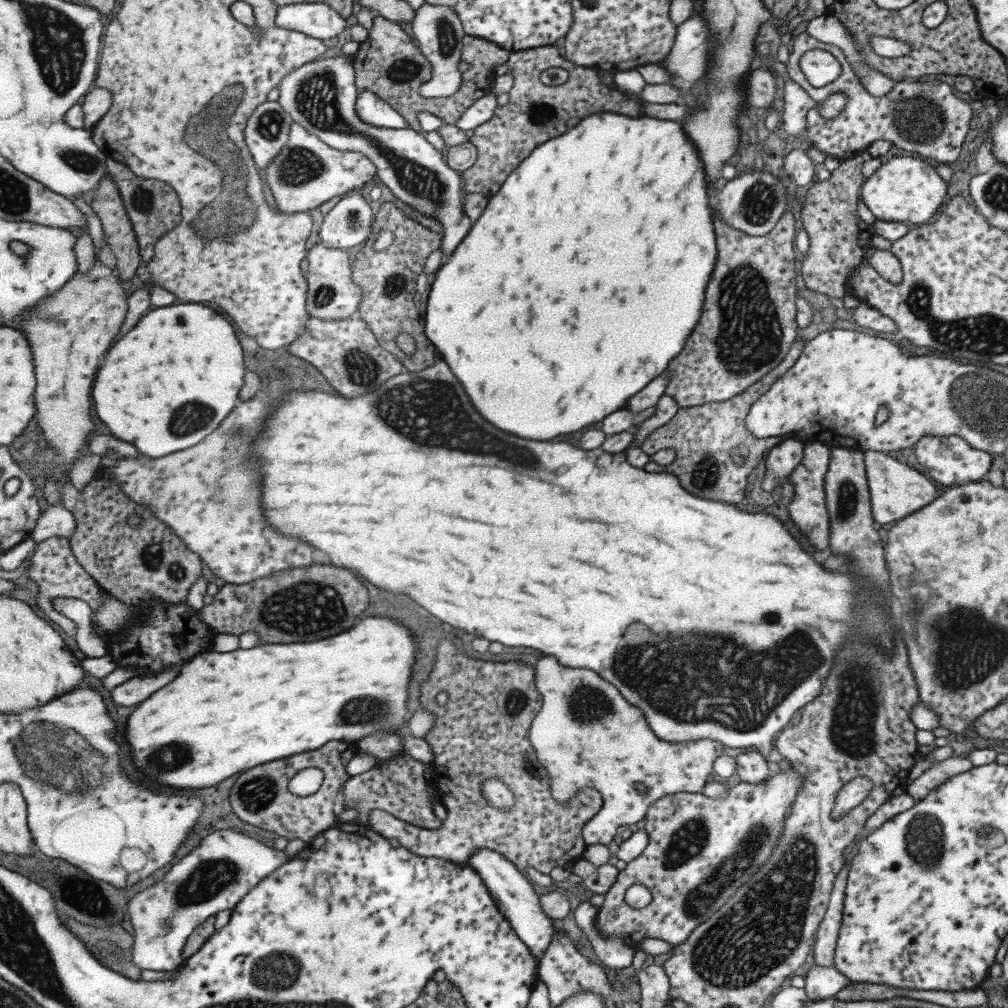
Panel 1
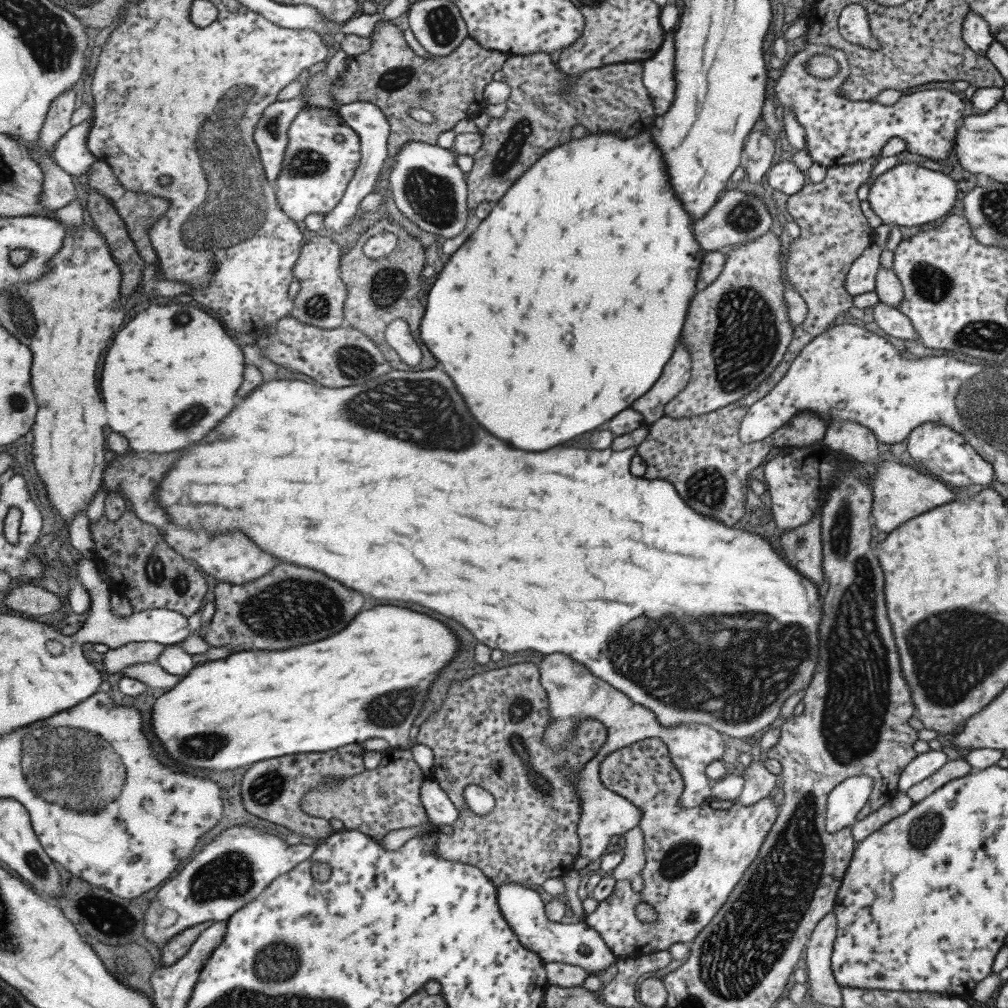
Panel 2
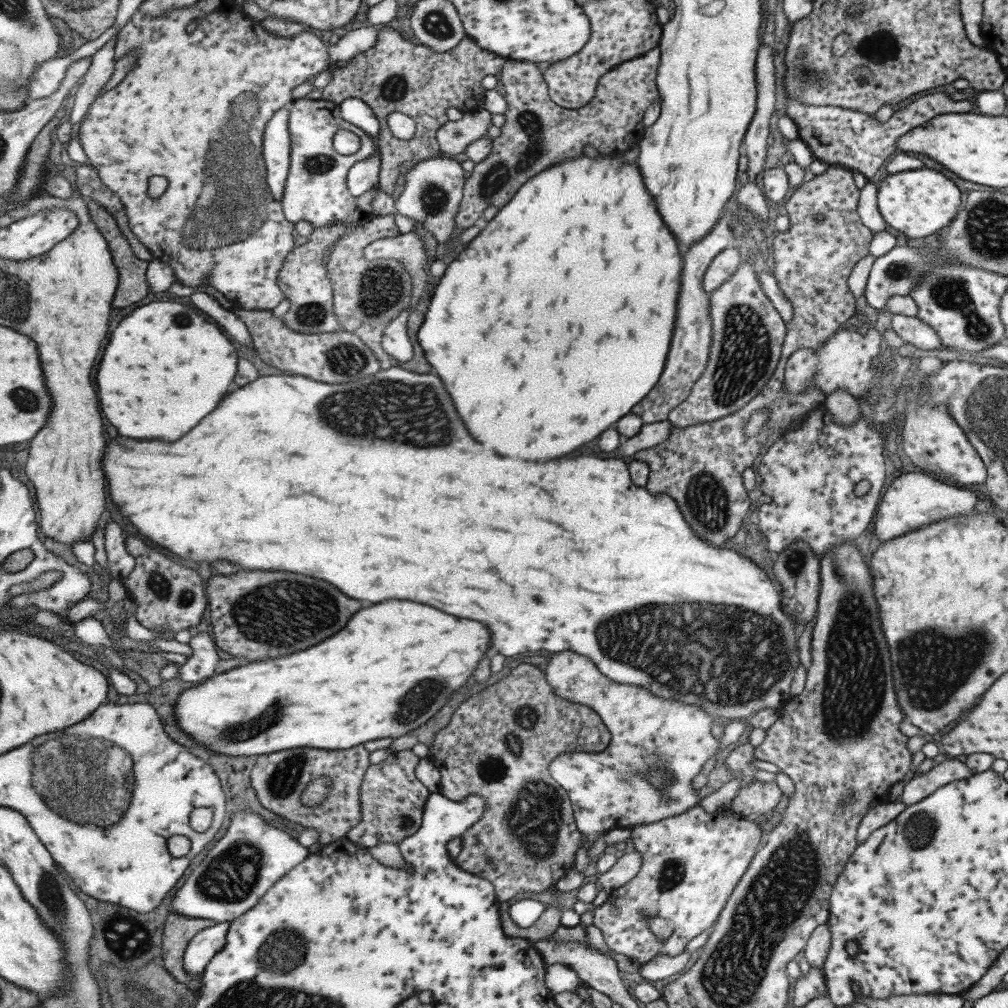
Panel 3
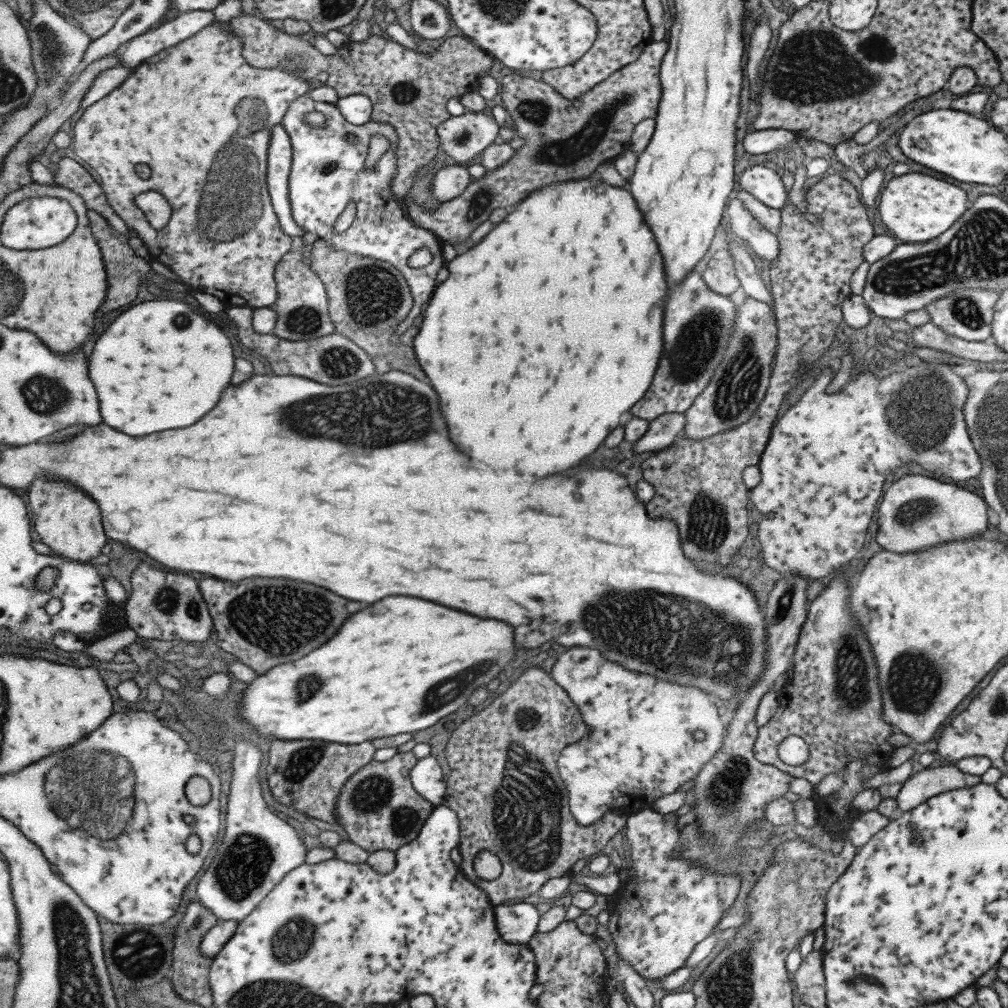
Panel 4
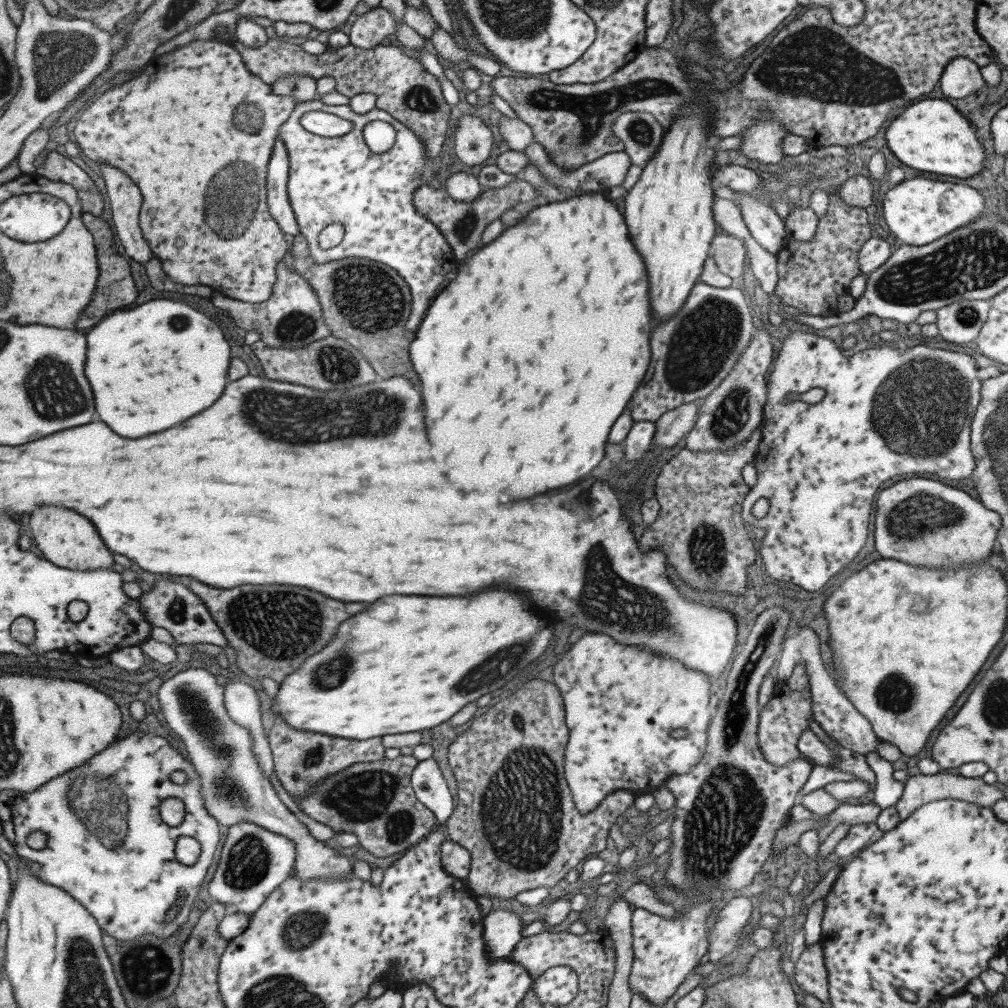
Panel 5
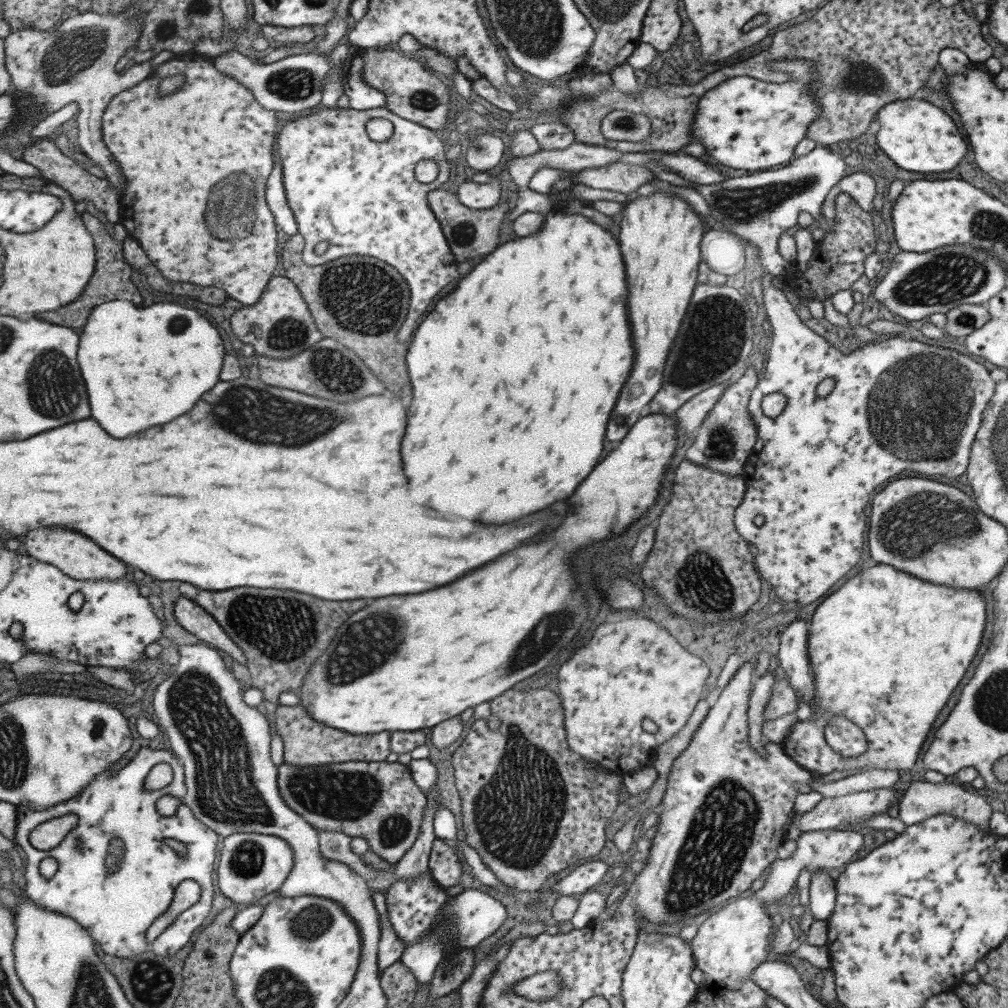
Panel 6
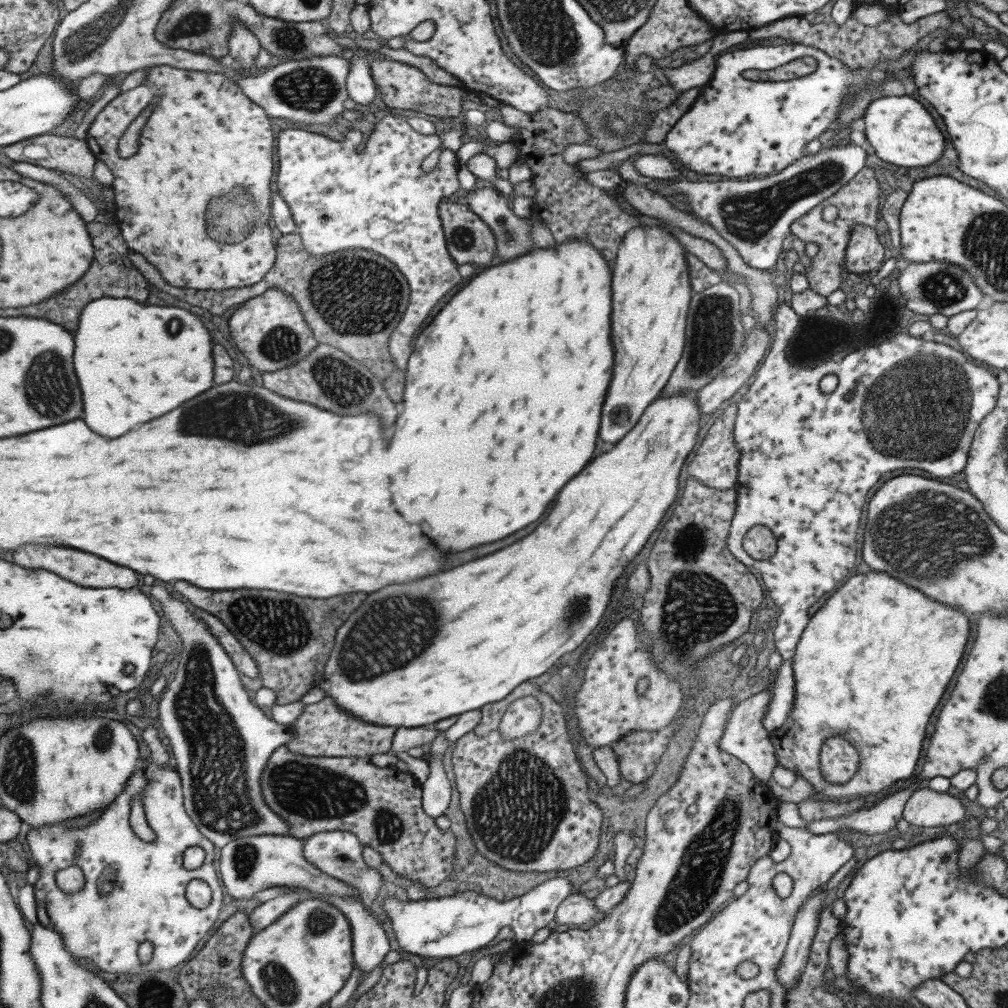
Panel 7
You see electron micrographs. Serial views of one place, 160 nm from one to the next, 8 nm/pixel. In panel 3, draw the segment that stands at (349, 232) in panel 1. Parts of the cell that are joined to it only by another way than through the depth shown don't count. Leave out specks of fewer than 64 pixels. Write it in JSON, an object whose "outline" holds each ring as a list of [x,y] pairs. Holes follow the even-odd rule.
{"outline":[[[348,98],[341,103],[340,110],[344,120],[371,134],[371,138],[380,148],[381,122],[369,104],[360,98]],[[382,153],[357,163],[348,173],[348,187],[351,196],[360,197],[370,190],[380,189]]]}

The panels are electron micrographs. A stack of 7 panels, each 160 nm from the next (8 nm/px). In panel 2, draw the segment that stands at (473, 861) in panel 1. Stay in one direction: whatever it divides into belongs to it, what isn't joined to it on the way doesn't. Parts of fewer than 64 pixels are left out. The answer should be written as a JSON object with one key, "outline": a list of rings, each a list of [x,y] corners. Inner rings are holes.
{"outline":[[[502,882],[496,886],[499,912],[518,938],[521,946],[537,954],[545,962],[562,962],[580,966],[588,974],[602,970],[607,972],[614,967],[614,954],[607,948],[603,939],[584,922],[562,924],[551,922],[545,916],[544,904],[537,893],[522,887],[517,882]]]}

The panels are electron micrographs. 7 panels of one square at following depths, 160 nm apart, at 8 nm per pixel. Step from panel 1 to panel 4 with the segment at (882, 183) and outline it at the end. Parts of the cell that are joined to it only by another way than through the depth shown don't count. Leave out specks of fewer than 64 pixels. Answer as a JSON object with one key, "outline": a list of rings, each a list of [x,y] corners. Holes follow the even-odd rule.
{"outline":[[[913,172],[887,182],[879,195],[876,220],[898,242],[925,243],[945,232],[967,210],[967,206],[967,194],[961,188]]]}

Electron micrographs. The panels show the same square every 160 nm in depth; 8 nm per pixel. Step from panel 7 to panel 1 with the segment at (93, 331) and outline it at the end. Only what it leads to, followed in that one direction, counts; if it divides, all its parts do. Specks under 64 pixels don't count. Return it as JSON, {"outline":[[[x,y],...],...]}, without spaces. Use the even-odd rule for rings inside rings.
{"outline":[[[189,303],[189,304],[177,304],[173,306],[165,306],[165,308],[157,308],[153,312],[149,312],[147,316],[141,318],[141,322],[123,338],[117,342],[117,346],[113,346],[113,350],[109,350],[107,354],[107,360],[103,364],[103,368],[99,370],[99,376],[97,376],[97,386],[93,390],[93,398],[97,402],[97,412],[99,412],[99,418],[107,424],[107,428],[121,440],[127,440],[131,442],[141,454],[147,454],[148,457],[161,458],[167,456],[167,454],[173,454],[173,452],[179,452],[179,450],[185,450],[185,448],[191,448],[195,444],[199,444],[203,438],[207,438],[213,430],[219,428],[219,424],[237,408],[237,402],[239,402],[239,392],[241,388],[245,386],[245,374],[247,374],[247,368],[245,368],[245,360],[243,360],[243,346],[237,338],[237,332],[233,328],[234,324],[231,324],[231,320],[225,320],[225,318],[215,312],[213,308],[207,308],[203,306],[203,303]]]}

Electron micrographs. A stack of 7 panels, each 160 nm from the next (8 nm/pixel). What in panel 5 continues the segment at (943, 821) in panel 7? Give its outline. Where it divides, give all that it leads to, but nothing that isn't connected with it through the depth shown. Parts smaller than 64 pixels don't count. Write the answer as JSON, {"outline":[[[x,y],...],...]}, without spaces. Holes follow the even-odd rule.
{"outline":[[[919,773],[906,778],[904,787],[899,800],[894,804],[895,810],[900,819],[907,818],[918,806],[923,806],[927,802],[941,800],[942,798],[952,798],[953,800],[962,800],[970,802],[977,806],[990,807],[995,804],[999,798],[1003,798],[1003,792],[995,789],[992,785],[987,785],[979,778],[965,778],[958,774],[937,773],[931,776],[925,776]]]}

